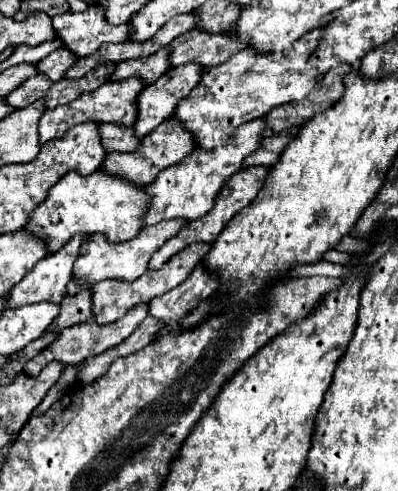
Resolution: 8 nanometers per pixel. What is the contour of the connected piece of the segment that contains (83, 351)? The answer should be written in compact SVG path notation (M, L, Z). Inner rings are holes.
M140 303L140 305L136 305L134 309L130 309L130 311L126 313L126 317L122 317L122 319L118 319L118 321L114 321L114 323L96 325L96 319L92 317L92 319L86 321L86 323L80 323L80 325L74 325L74 327L70 327L70 329L64 329L64 331L60 333L60 337L58 337L54 343L50 343L50 345L48 345L46 349L42 349L34 359L30 359L30 361L26 363L24 371L34 377L34 375L38 375L38 373L44 369L44 365L48 365L50 361L62 361L62 363L66 363L66 365L76 365L76 363L80 363L80 361L92 357L92 355L100 355L100 353L104 353L106 349L112 349L112 347L120 345L124 339L128 339L128 337L134 333L134 329L136 329L146 317L148 317L148 303Z

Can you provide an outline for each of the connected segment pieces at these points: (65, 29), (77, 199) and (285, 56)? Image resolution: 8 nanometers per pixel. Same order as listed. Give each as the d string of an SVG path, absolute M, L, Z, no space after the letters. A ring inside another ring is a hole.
M90 5L82 13L62 13L60 17L52 17L52 23L64 45L78 57L96 53L104 43L126 41L134 33L130 23L110 25L102 5Z
M98 169L90 175L80 175L76 171L66 173L50 191L48 201L36 209L36 217L28 221L26 229L48 237L48 249L58 251L64 243L76 233L104 233L110 241L128 241L140 233L144 227L142 219L152 203L152 197L146 195L144 185L136 185L124 177L110 175L104 169Z
M318 27L300 37L288 53L258 53L250 47L238 51L224 65L216 65L216 69L204 71L200 85L196 85L192 93L178 103L176 117L188 131L196 135L198 147L212 149L226 145L242 123L262 117L278 105L298 101L310 91L320 89L322 75L318 75L316 69L308 65L320 39L322 29Z

